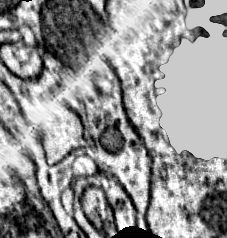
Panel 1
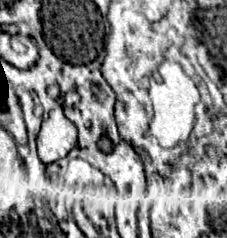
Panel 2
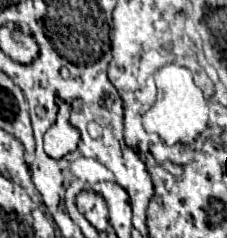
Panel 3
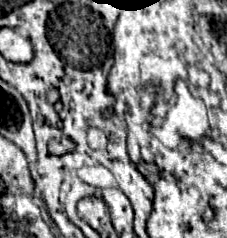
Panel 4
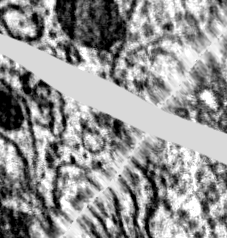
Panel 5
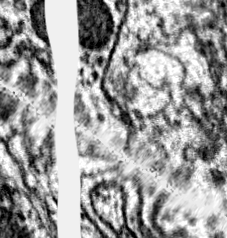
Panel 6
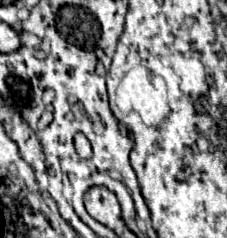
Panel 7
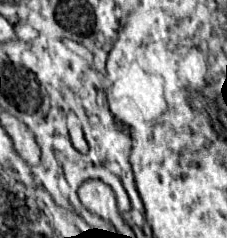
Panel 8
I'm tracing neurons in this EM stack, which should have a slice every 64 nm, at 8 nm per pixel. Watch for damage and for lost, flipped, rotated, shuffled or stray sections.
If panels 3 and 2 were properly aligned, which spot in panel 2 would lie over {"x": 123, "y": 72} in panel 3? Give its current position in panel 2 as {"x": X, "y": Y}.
{"x": 119, "y": 71}

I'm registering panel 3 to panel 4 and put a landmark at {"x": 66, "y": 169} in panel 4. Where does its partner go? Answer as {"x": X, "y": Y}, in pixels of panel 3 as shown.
{"x": 65, "y": 162}

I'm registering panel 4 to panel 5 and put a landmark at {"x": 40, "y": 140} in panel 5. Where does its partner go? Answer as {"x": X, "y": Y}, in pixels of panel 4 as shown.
{"x": 42, "y": 139}

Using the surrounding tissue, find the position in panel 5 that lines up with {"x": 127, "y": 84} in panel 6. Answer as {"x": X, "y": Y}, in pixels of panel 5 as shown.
{"x": 137, "y": 76}

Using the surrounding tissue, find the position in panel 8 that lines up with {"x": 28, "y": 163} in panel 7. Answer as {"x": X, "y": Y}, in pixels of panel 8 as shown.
{"x": 23, "y": 156}

